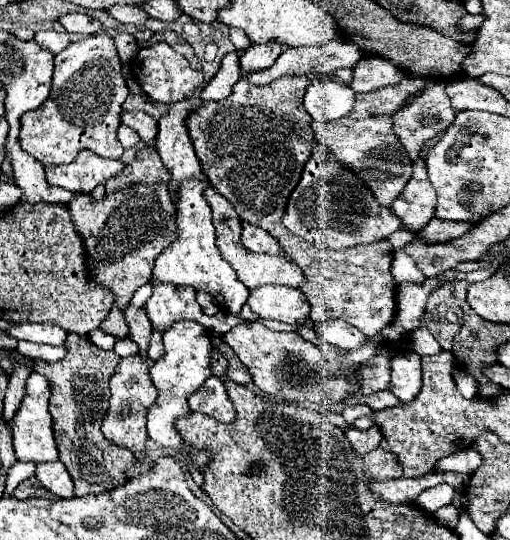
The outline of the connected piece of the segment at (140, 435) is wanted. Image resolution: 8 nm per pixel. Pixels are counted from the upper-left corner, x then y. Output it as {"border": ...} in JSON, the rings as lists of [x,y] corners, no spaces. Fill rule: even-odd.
{"border":[[[141,355],[121,359],[117,371],[111,377],[111,399],[109,399],[109,409],[103,417],[101,431],[107,435],[111,443],[117,447],[125,447],[131,453],[143,453],[149,441],[147,435],[147,409],[149,405],[155,405],[159,391],[155,389],[155,383],[151,381],[149,369],[155,361],[153,359],[143,359]]]}

